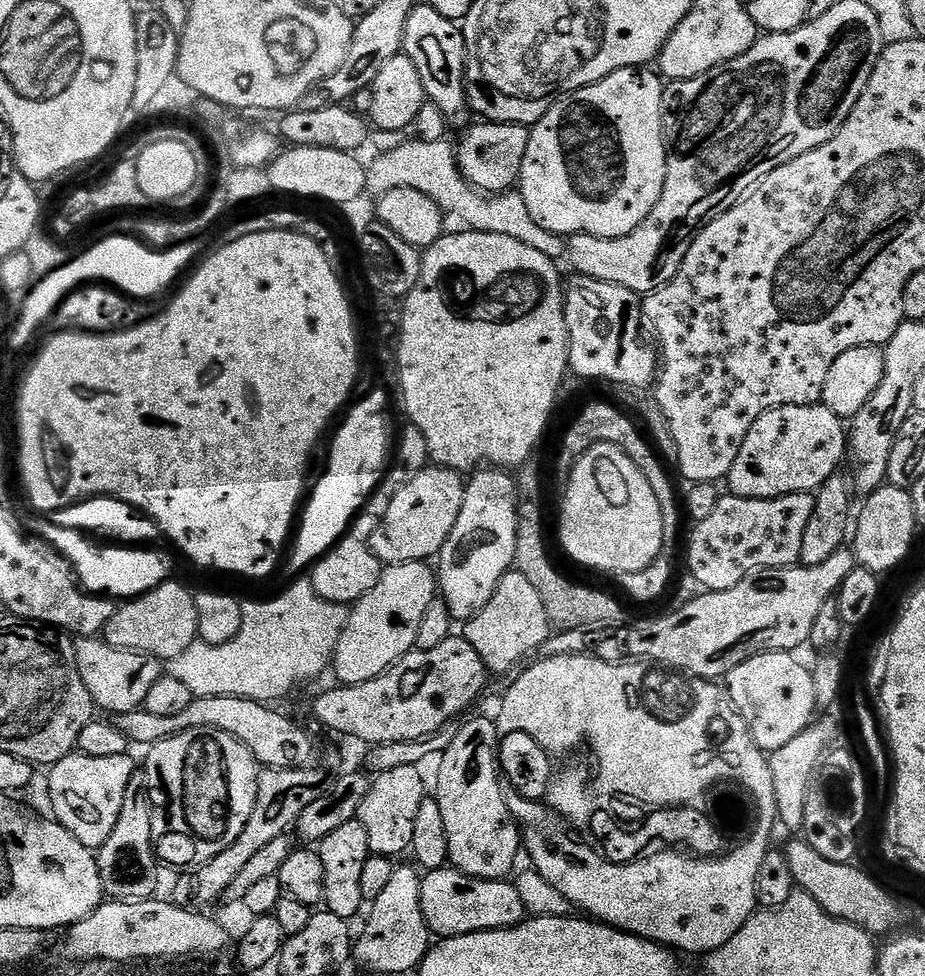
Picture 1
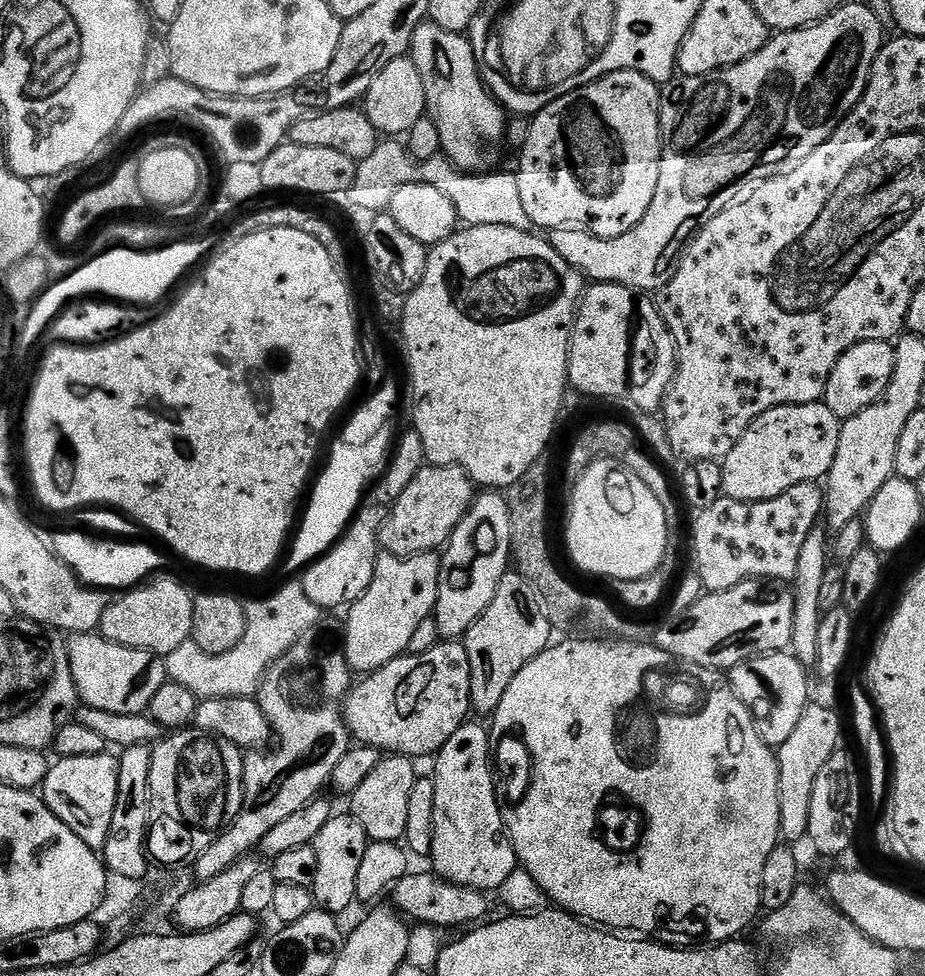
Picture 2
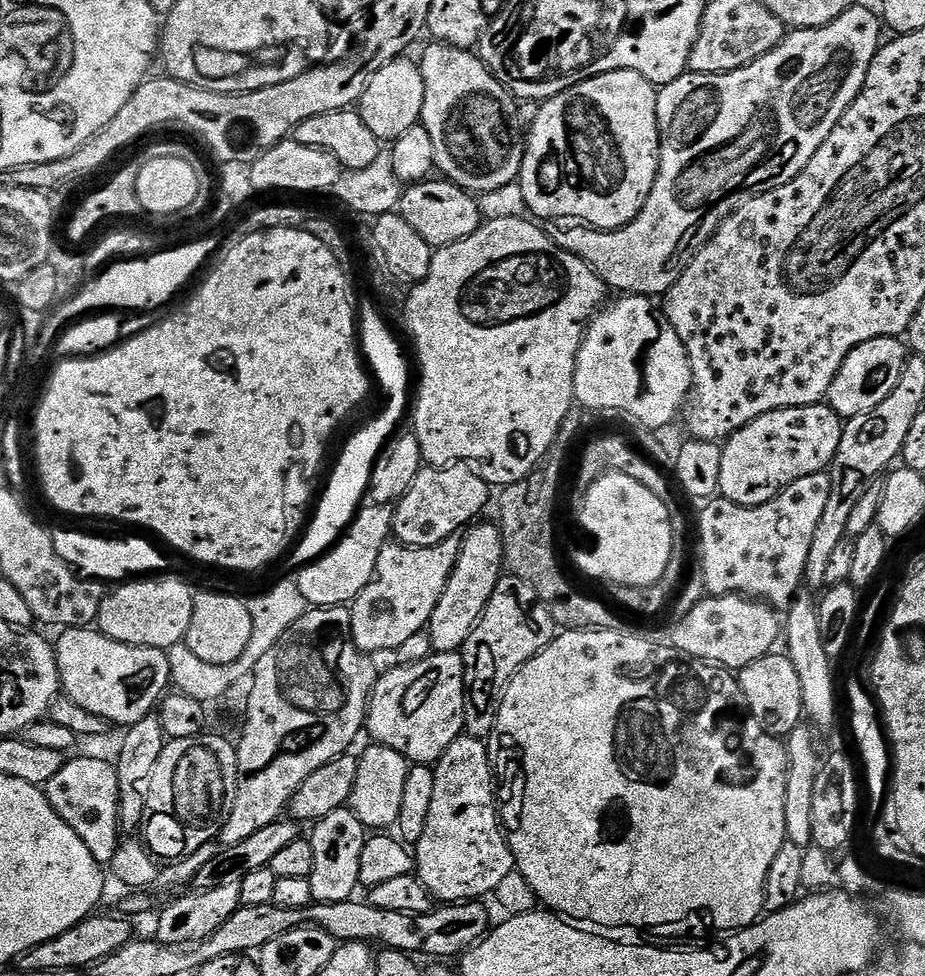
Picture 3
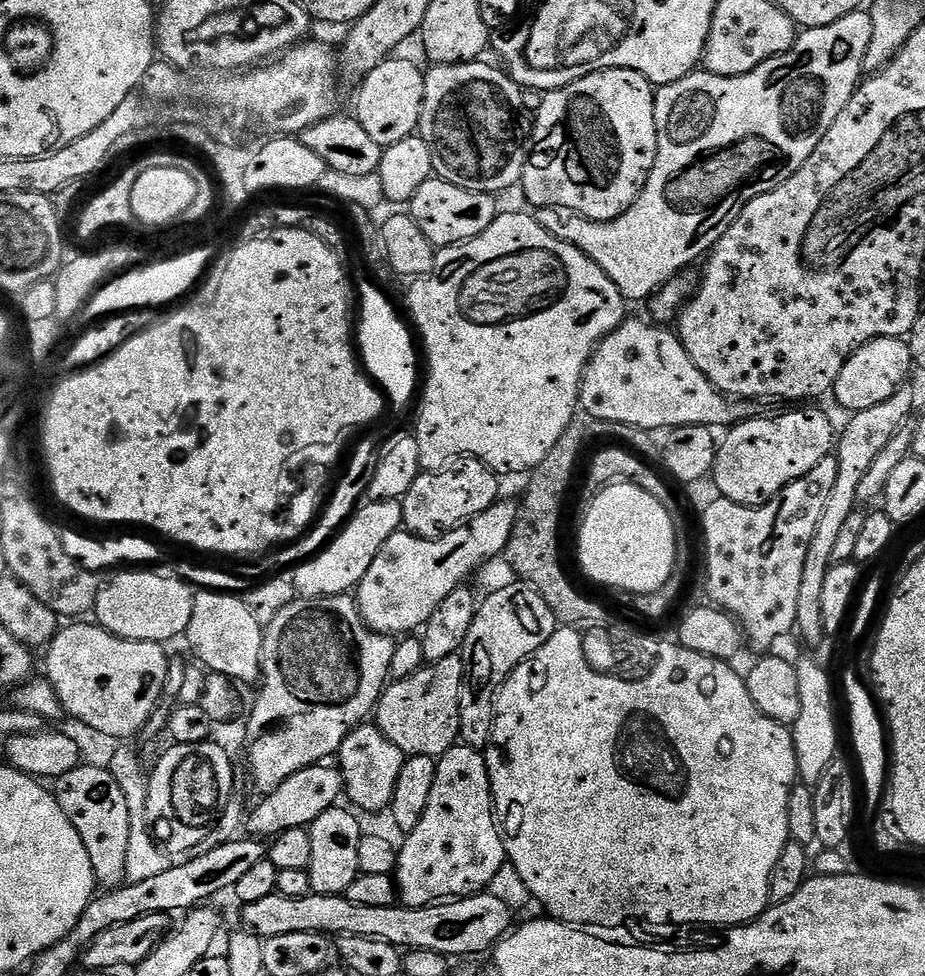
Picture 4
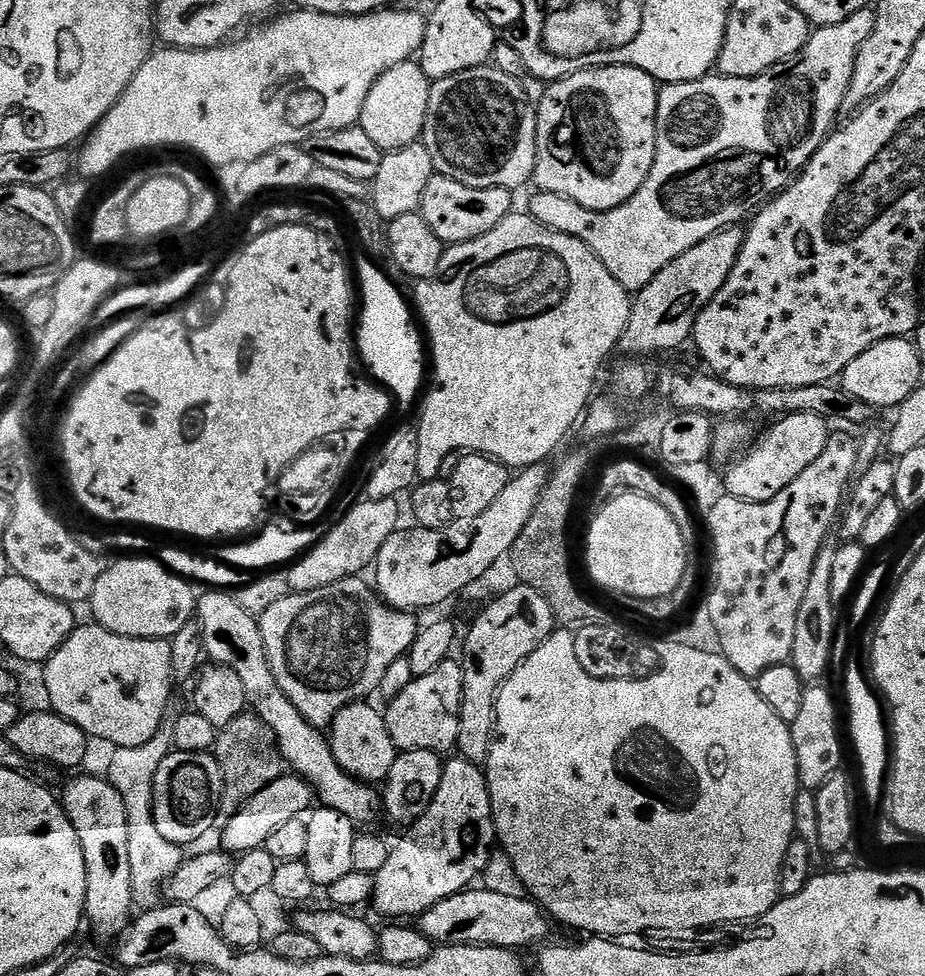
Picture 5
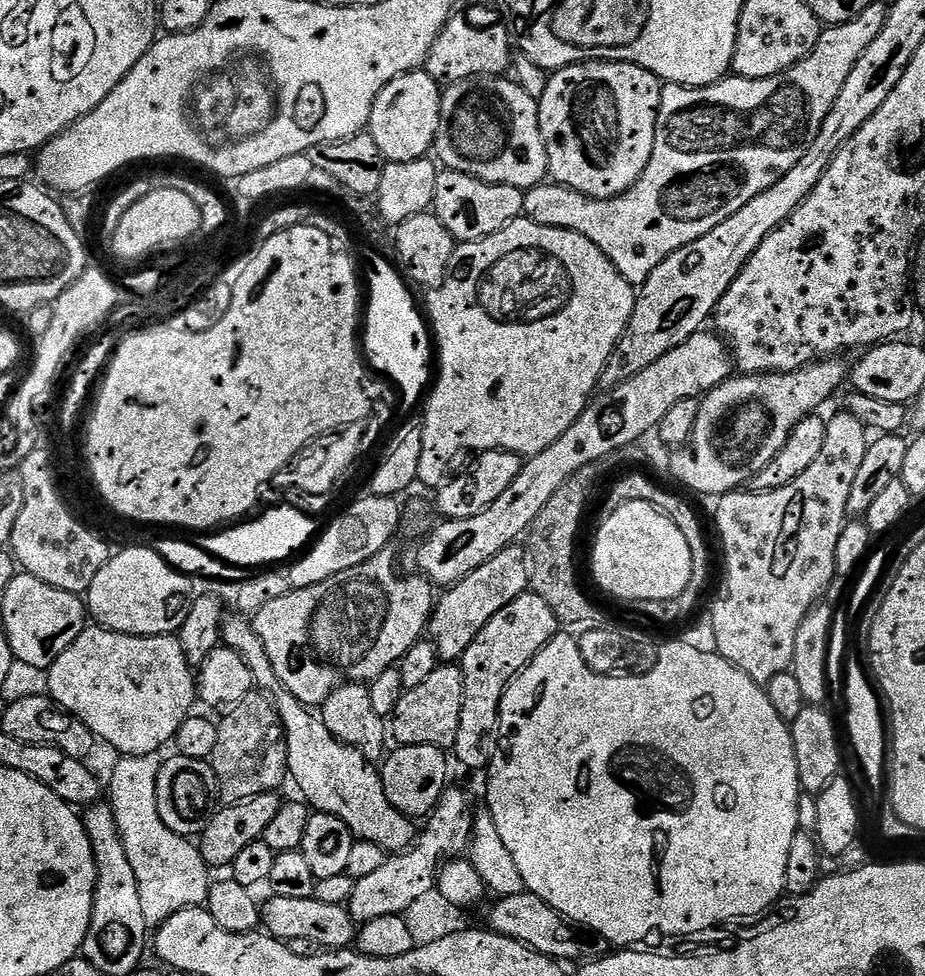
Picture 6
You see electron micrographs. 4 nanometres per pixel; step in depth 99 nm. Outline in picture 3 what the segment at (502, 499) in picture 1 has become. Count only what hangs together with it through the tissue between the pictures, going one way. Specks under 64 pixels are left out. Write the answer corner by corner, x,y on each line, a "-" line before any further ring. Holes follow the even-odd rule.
473,523
463,533
458,562
446,582
446,590
442,590
442,598
438,598
438,606
434,606
434,614
426,629
430,634
433,652
460,652
463,649
466,638
470,638
474,626
480,621
480,615
486,610
490,602
490,594
494,594
494,586
500,580
502,569
505,567
504,539
499,527
495,523
480,523

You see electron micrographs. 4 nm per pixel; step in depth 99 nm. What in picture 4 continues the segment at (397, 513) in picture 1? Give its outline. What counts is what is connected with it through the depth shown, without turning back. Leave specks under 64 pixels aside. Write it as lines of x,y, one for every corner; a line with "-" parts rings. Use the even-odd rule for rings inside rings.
461,459
444,469
443,472
421,471
420,476
406,490
403,498
403,527
413,536
421,536
427,540
437,540
442,530
451,530
478,514
482,514
491,504
501,499
501,477
485,466
480,460

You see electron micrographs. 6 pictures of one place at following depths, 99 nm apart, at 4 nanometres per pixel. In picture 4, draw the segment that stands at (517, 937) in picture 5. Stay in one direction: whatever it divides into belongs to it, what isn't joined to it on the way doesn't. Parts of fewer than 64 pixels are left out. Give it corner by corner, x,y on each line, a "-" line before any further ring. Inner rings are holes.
312,892
302,898
286,898
279,894
243,905
243,927
268,940
276,935
323,933
328,938
357,936
390,942
401,950
430,950
449,958
487,953
508,935
513,927
513,909
487,894
462,896
427,908
390,906
354,906
347,895
327,896

